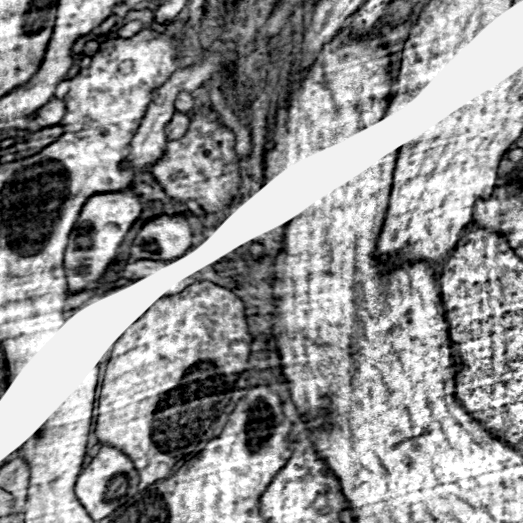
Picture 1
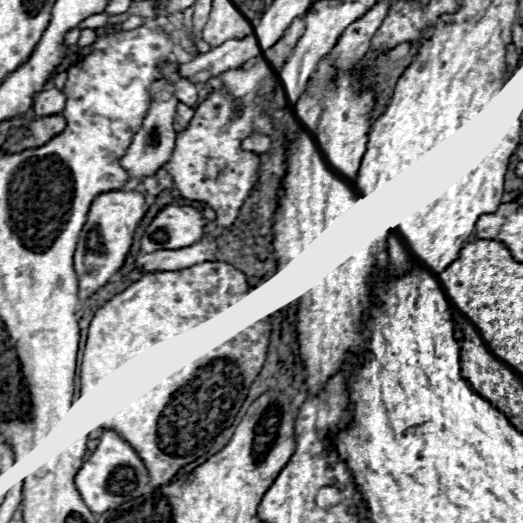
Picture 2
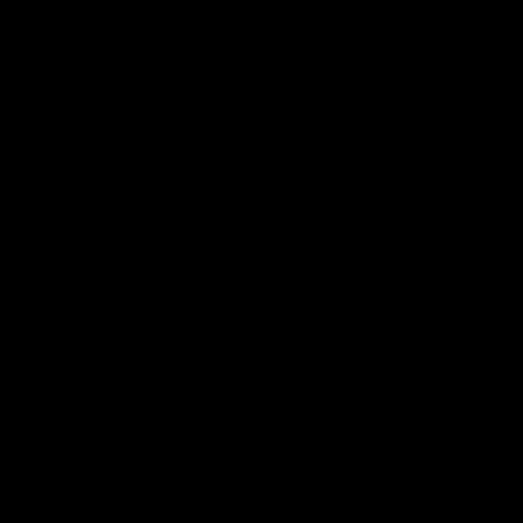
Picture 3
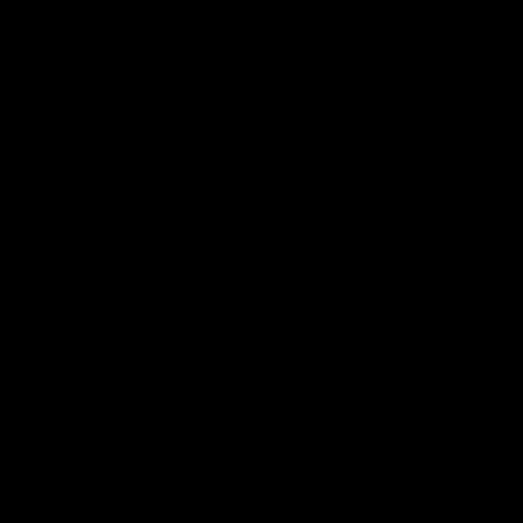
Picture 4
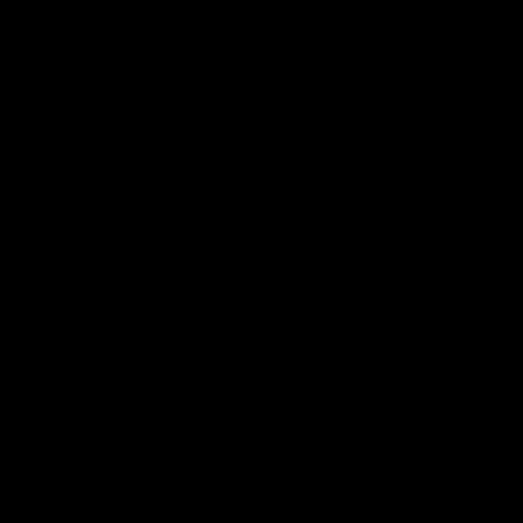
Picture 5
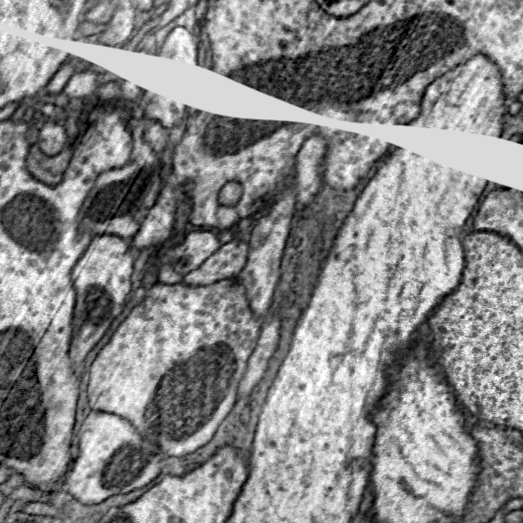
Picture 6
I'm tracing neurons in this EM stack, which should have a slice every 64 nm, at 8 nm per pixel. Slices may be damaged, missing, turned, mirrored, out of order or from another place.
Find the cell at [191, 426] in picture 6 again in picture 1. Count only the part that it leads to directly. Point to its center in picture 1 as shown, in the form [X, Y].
[164, 377]

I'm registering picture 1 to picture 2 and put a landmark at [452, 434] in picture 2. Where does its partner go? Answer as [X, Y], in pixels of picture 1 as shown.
[437, 442]

